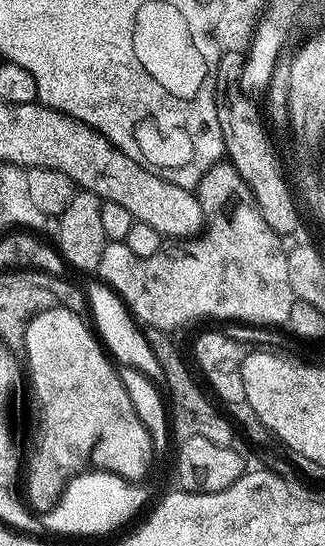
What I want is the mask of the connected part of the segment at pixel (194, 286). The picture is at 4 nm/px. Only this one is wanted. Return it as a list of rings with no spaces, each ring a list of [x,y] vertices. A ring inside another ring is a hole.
[[[196,237],[196,238],[193,238],[193,239],[192,239],[192,240],[191,240],[191,241],[188,241],[188,242],[185,242],[185,243],[184,243],[184,244],[183,244],[183,245],[176,245],[176,246],[173,246],[173,247],[172,247],[172,248],[171,248],[171,249],[162,249],[162,250],[161,250],[161,251],[159,251],[159,252],[158,252],[158,253],[157,253],[157,255],[155,255],[155,256],[154,256],[154,257],[146,257],[146,258],[145,258],[145,259],[136,259],[136,258],[135,258],[135,257],[134,257],[134,253],[130,253],[130,249],[129,249],[129,248],[128,248],[128,246],[126,246],[126,245],[125,245],[125,244],[124,244],[124,243],[114,243],[114,242],[111,242],[111,241],[110,241],[110,242],[108,242],[108,244],[107,244],[107,245],[106,245],[106,249],[102,249],[102,261],[101,261],[101,262],[100,262],[100,270],[99,270],[99,272],[98,272],[98,275],[99,275],[99,278],[100,278],[100,279],[101,279],[101,280],[103,280],[103,282],[104,282],[104,283],[106,283],[106,284],[107,284],[107,285],[109,285],[109,286],[110,286],[110,287],[111,287],[111,288],[112,288],[112,289],[113,289],[113,290],[115,290],[115,291],[116,291],[116,292],[117,292],[117,294],[118,294],[118,295],[119,295],[119,296],[120,296],[120,299],[121,299],[121,301],[122,301],[122,302],[123,302],[123,303],[124,303],[124,304],[125,304],[125,306],[127,306],[127,307],[128,307],[128,310],[130,310],[130,311],[131,311],[131,313],[132,313],[132,315],[133,315],[133,316],[135,316],[135,318],[136,318],[136,319],[137,319],[137,320],[139,320],[139,322],[140,322],[140,323],[141,323],[141,324],[143,324],[143,326],[144,326],[144,327],[159,327],[159,328],[161,328],[161,329],[173,329],[173,328],[172,328],[172,327],[180,327],[180,326],[182,326],[182,325],[183,325],[183,323],[188,323],[188,322],[190,322],[190,321],[191,321],[191,319],[222,319],[222,320],[221,320],[221,321],[239,321],[239,322],[240,322],[240,323],[241,323],[241,324],[253,324],[253,325],[278,325],[278,324],[276,324],[276,323],[280,323],[280,325],[284,325],[284,324],[287,324],[287,321],[288,321],[288,318],[289,318],[289,317],[290,317],[290,309],[291,309],[291,308],[292,308],[292,304],[293,304],[293,302],[294,302],[294,296],[293,296],[293,293],[292,293],[292,290],[291,290],[291,289],[290,289],[290,269],[289,269],[289,268],[288,268],[288,265],[258,265],[258,267],[244,267],[244,269],[242,269],[242,267],[240,267],[240,269],[206,269],[206,257],[196,257],[196,259],[192,259],[192,253],[198,253],[198,245],[200,245],[200,237]],[[170,259],[174,259],[174,261],[176,261],[176,263],[182,263],[182,265],[180,265],[180,267],[178,267],[178,265],[176,265],[176,267],[174,267],[174,269],[170,269]]]

